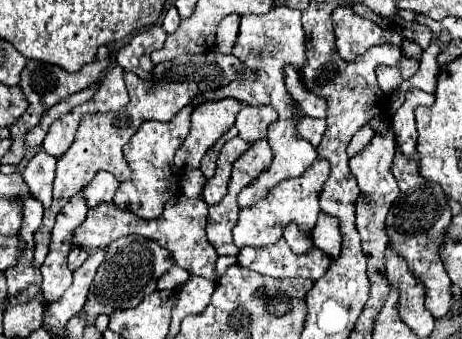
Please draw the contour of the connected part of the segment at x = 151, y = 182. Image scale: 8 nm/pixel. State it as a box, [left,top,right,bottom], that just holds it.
[113,106,193,218]

